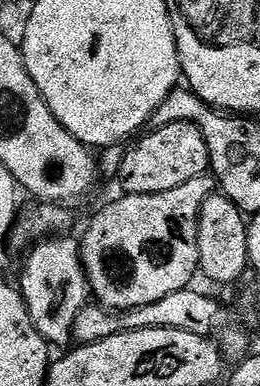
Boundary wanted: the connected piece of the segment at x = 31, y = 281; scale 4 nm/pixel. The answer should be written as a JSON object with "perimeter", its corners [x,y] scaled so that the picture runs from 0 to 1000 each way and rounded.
{"perimeter":[[[235,606],[215,617],[169,619],[158,635],[115,658],[96,674],[96,697],[81,705],[73,744],[92,767],[119,824],[165,865],[165,876],[188,883],[192,894],[250,891],[285,878],[296,826],[308,824],[315,803],[335,795],[350,777],[342,754],[342,723],[327,707],[327,684],[312,674],[312,637],[292,619],[277,622],[277,609]]]}

